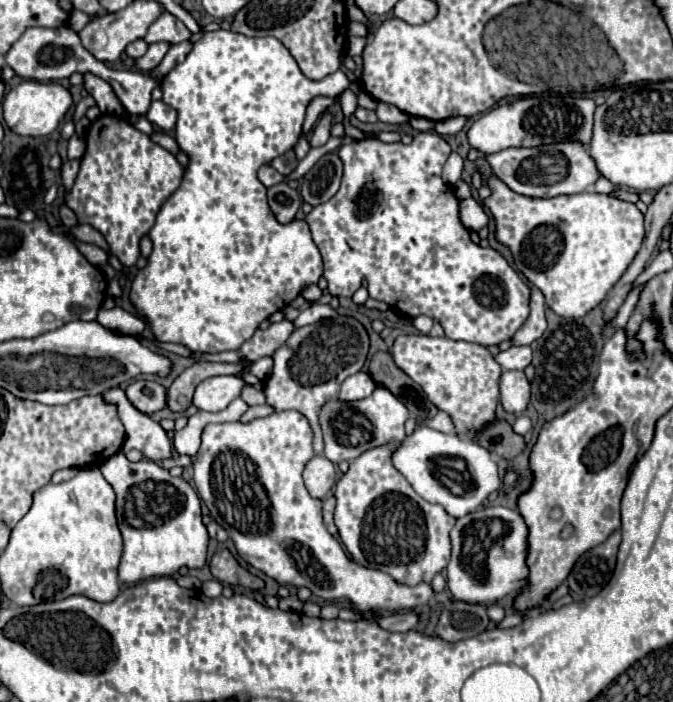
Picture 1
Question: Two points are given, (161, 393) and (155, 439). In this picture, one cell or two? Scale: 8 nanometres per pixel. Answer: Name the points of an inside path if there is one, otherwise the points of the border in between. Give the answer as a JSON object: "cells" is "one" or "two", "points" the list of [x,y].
{"cells":"two","points":[[124,388],[127,398],[137,410],[140,410],[143,414],[153,416]]}

